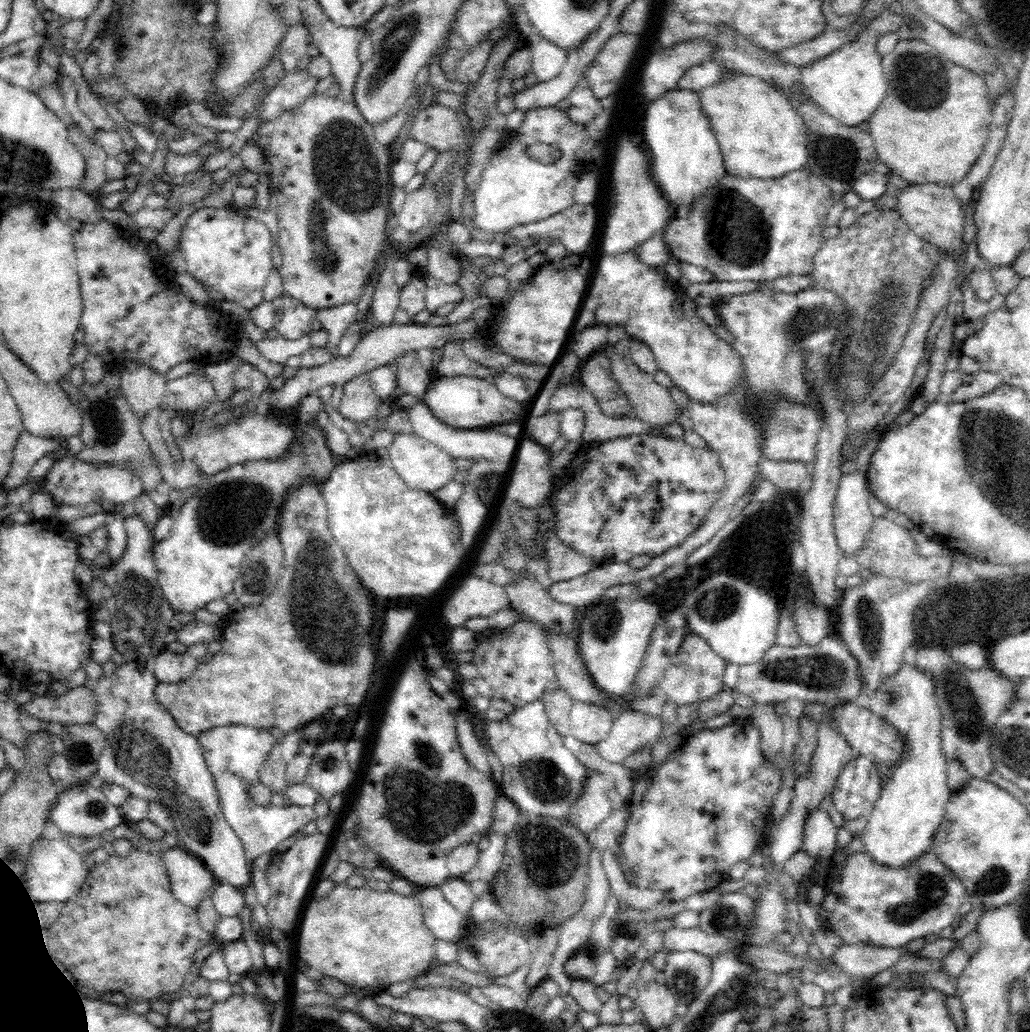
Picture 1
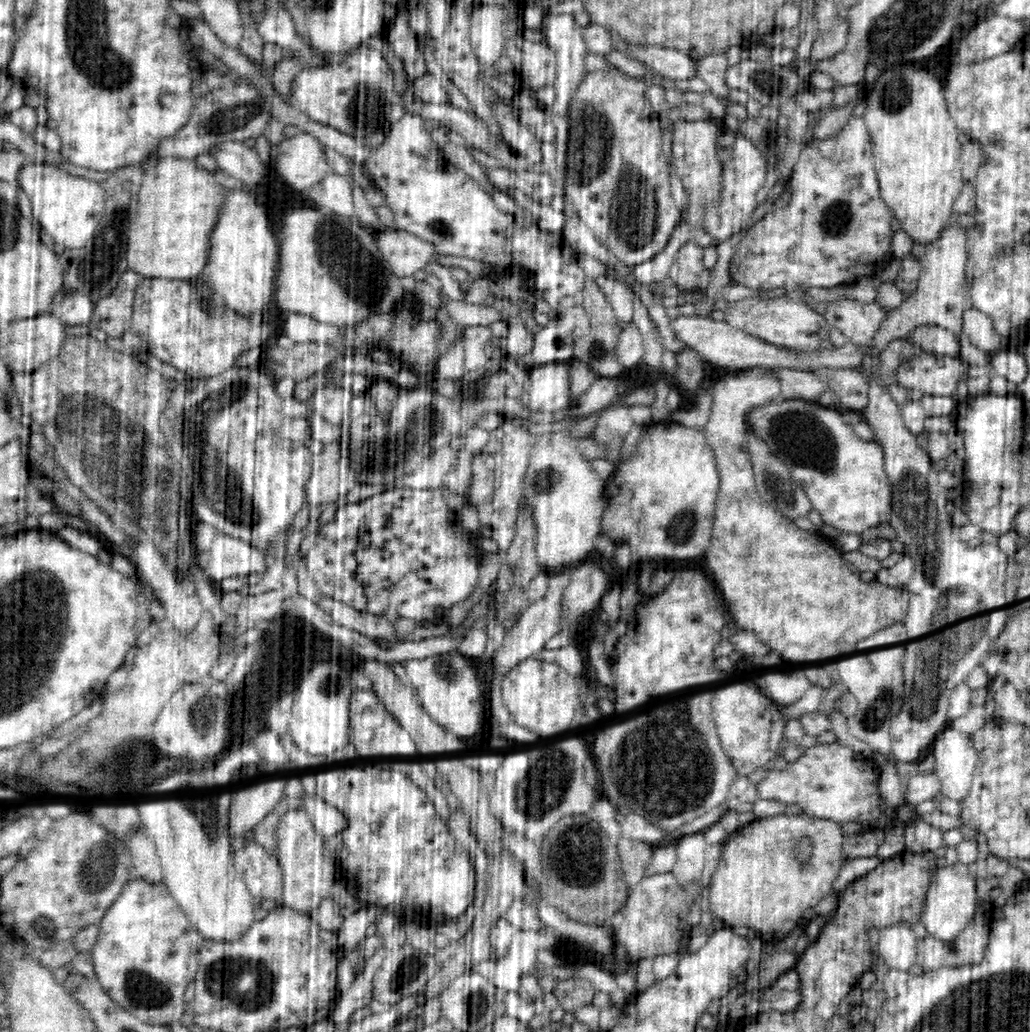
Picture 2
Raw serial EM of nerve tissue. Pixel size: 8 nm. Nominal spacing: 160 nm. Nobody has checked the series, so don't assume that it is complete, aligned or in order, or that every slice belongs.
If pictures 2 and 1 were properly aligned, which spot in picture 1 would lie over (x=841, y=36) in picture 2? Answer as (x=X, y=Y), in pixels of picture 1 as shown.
(x=71, y=146)

